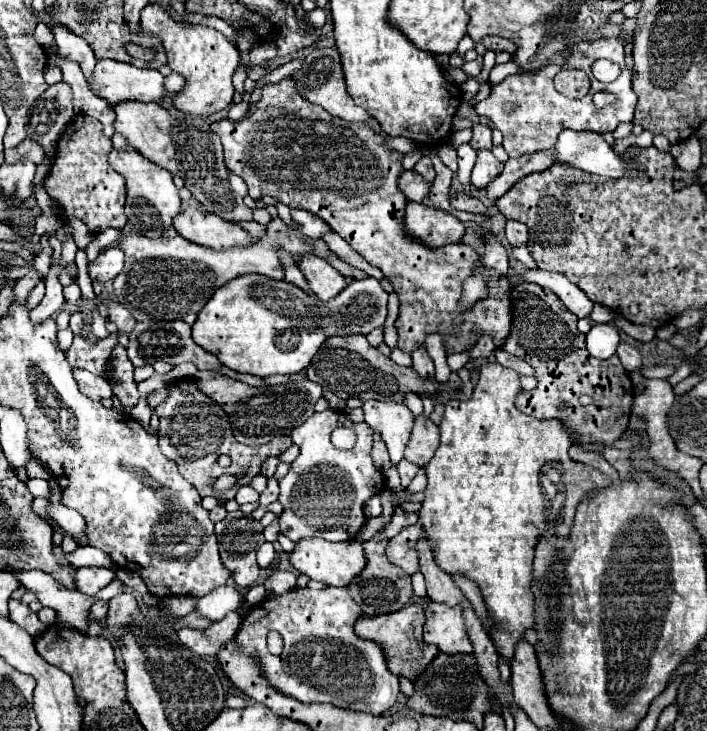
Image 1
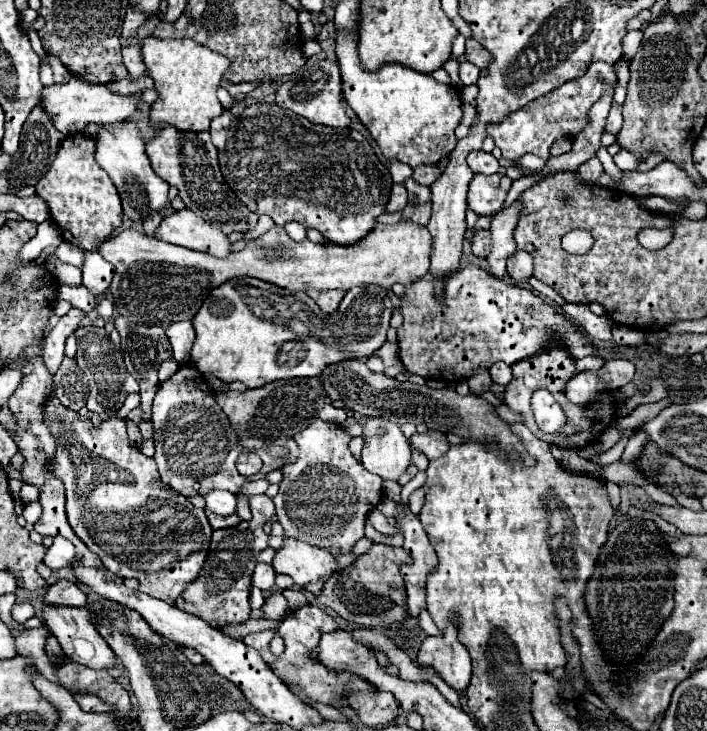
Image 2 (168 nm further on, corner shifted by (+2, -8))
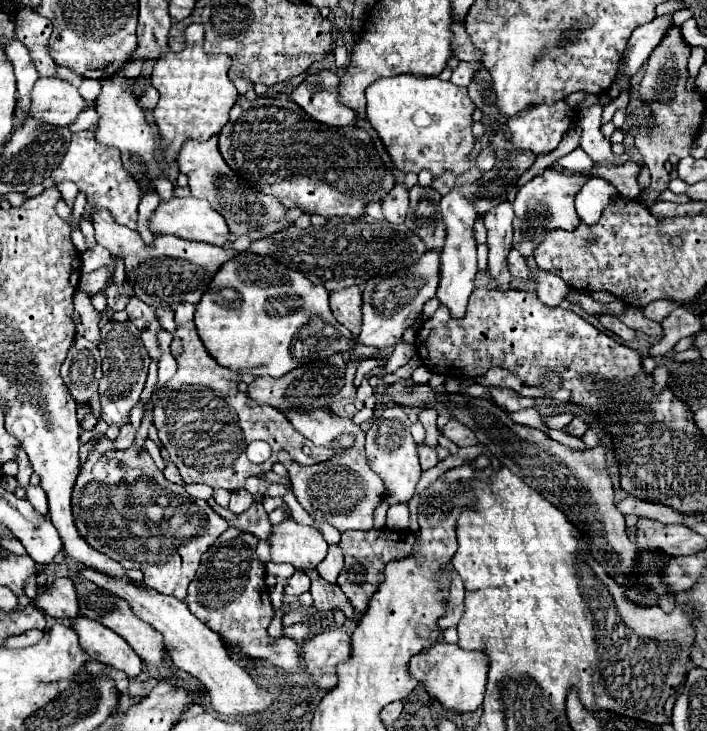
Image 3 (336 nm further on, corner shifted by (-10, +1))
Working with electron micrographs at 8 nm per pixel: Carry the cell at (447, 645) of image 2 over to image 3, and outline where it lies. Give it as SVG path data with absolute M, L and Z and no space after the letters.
M434 644L432 648L412 656L410 660L410 674L424 684L426 692L436 698L442 708L454 714L470 714L476 712L484 702L486 692L486 664L488 658L482 652L468 652L460 650L456 644Z

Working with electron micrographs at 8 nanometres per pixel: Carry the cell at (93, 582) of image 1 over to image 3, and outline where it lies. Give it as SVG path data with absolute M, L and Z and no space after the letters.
M68 578L54 580L46 588L46 592L36 596L36 600L32 600L30 604L52 618L76 618L78 616L78 596L76 596L74 584L68 582Z

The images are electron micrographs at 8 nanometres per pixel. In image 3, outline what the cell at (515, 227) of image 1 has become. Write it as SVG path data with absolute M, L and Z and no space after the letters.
M536 268L534 270L534 278L536 278L536 296L546 304L546 306L560 306L570 290L570 286L558 278L558 276L550 276L548 272Z

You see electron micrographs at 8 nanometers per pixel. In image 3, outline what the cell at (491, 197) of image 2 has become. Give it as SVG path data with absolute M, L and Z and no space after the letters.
M502 202L484 216L488 228L488 272L498 290L510 290L512 274L508 270L508 252L512 248L512 218L514 210L510 202Z

